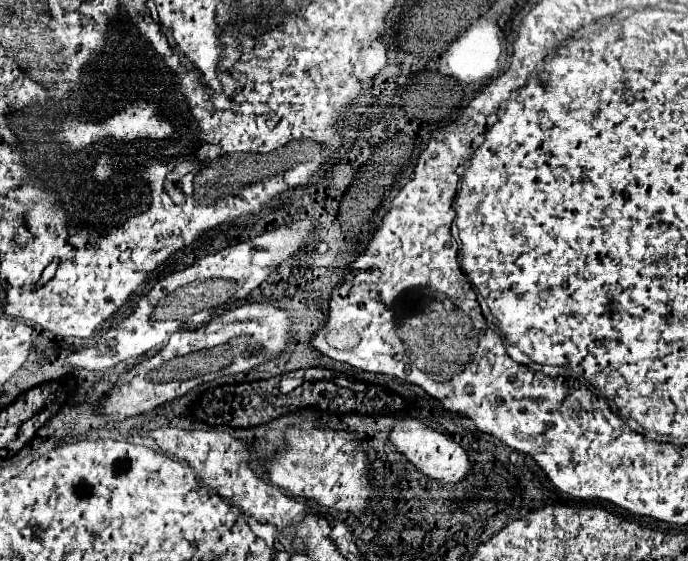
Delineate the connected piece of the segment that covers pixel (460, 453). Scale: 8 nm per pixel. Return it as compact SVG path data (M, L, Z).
M417 419L397 421L389 433L389 439L419 471L423 471L425 475L429 475L433 479L441 479L445 483L457 483L471 471L471 463L467 459L467 453L453 439L423 425Z

